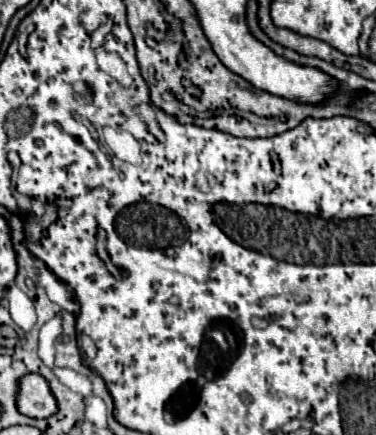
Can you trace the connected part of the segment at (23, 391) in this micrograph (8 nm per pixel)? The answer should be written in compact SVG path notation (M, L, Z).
M26 374L18 380L18 412L30 418L48 418L56 410L56 400L42 376Z

